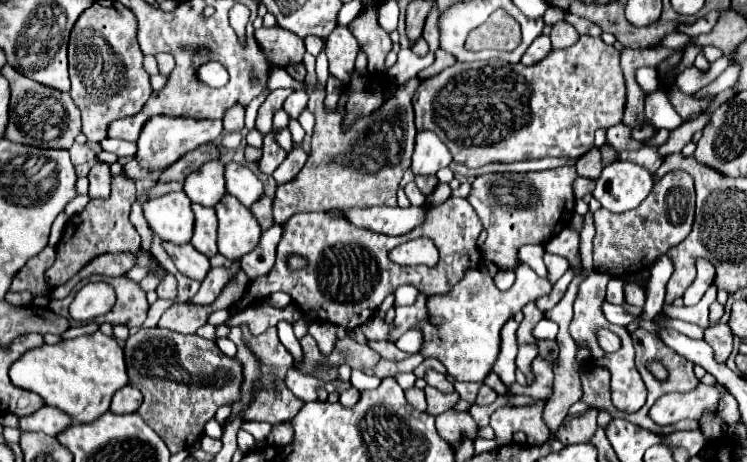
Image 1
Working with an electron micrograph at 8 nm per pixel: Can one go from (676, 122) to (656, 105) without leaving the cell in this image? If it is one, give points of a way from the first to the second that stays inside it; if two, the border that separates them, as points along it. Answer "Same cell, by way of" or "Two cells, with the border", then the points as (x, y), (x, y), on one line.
Same cell, by way of (666, 115)

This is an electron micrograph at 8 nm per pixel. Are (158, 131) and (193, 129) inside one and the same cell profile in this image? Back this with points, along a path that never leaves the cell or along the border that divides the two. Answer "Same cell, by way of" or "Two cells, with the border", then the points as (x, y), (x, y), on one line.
Same cell, by way of (176, 132)

